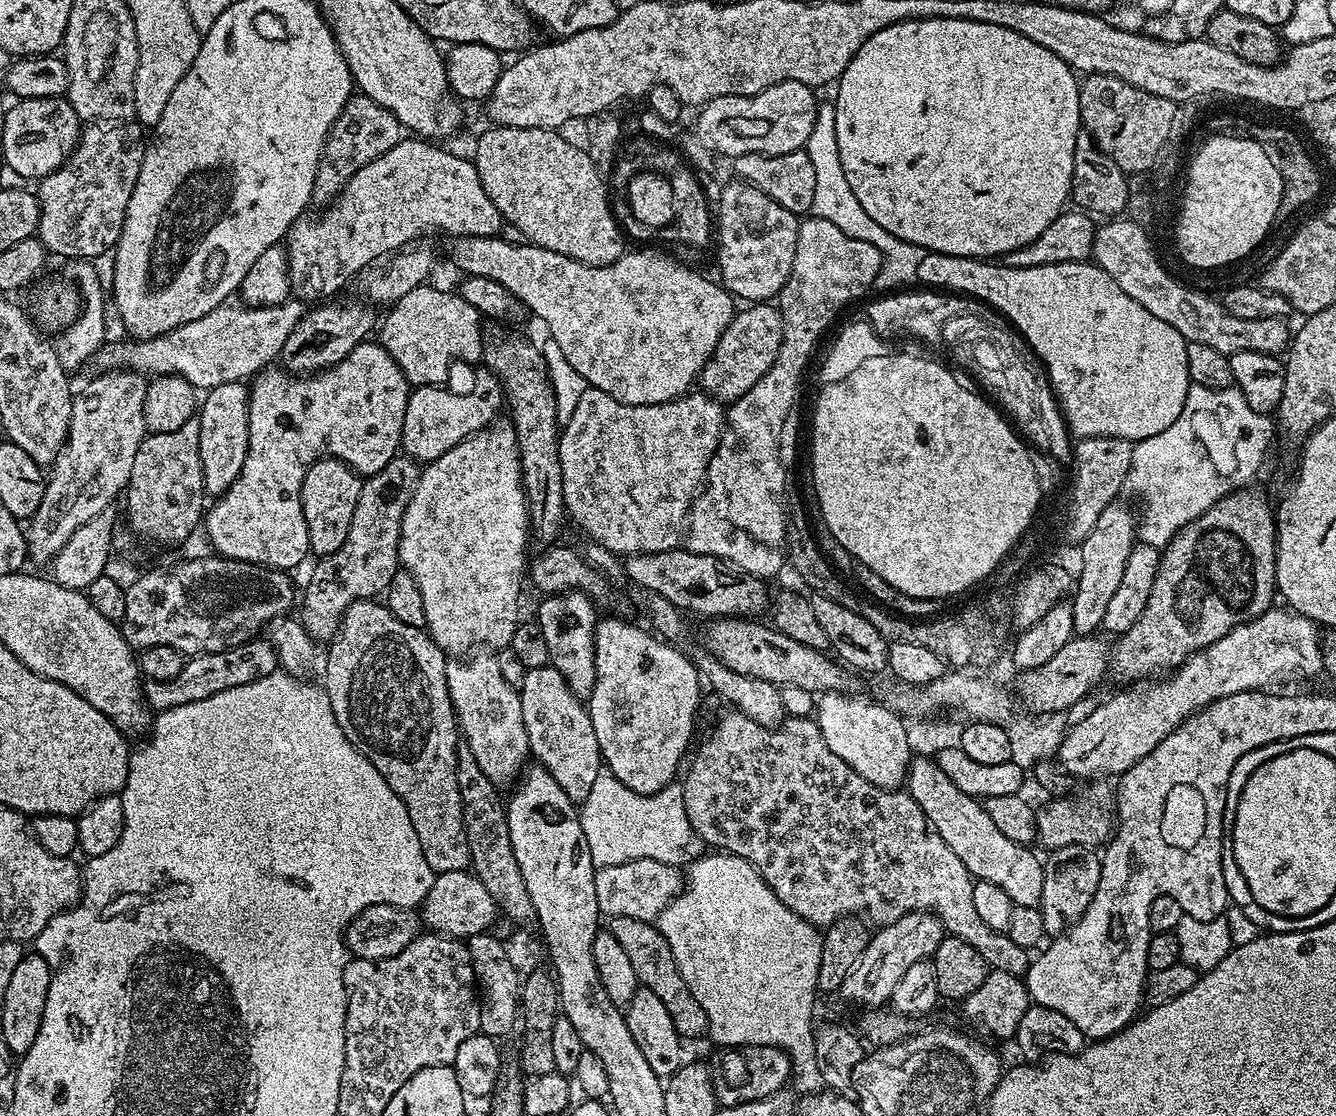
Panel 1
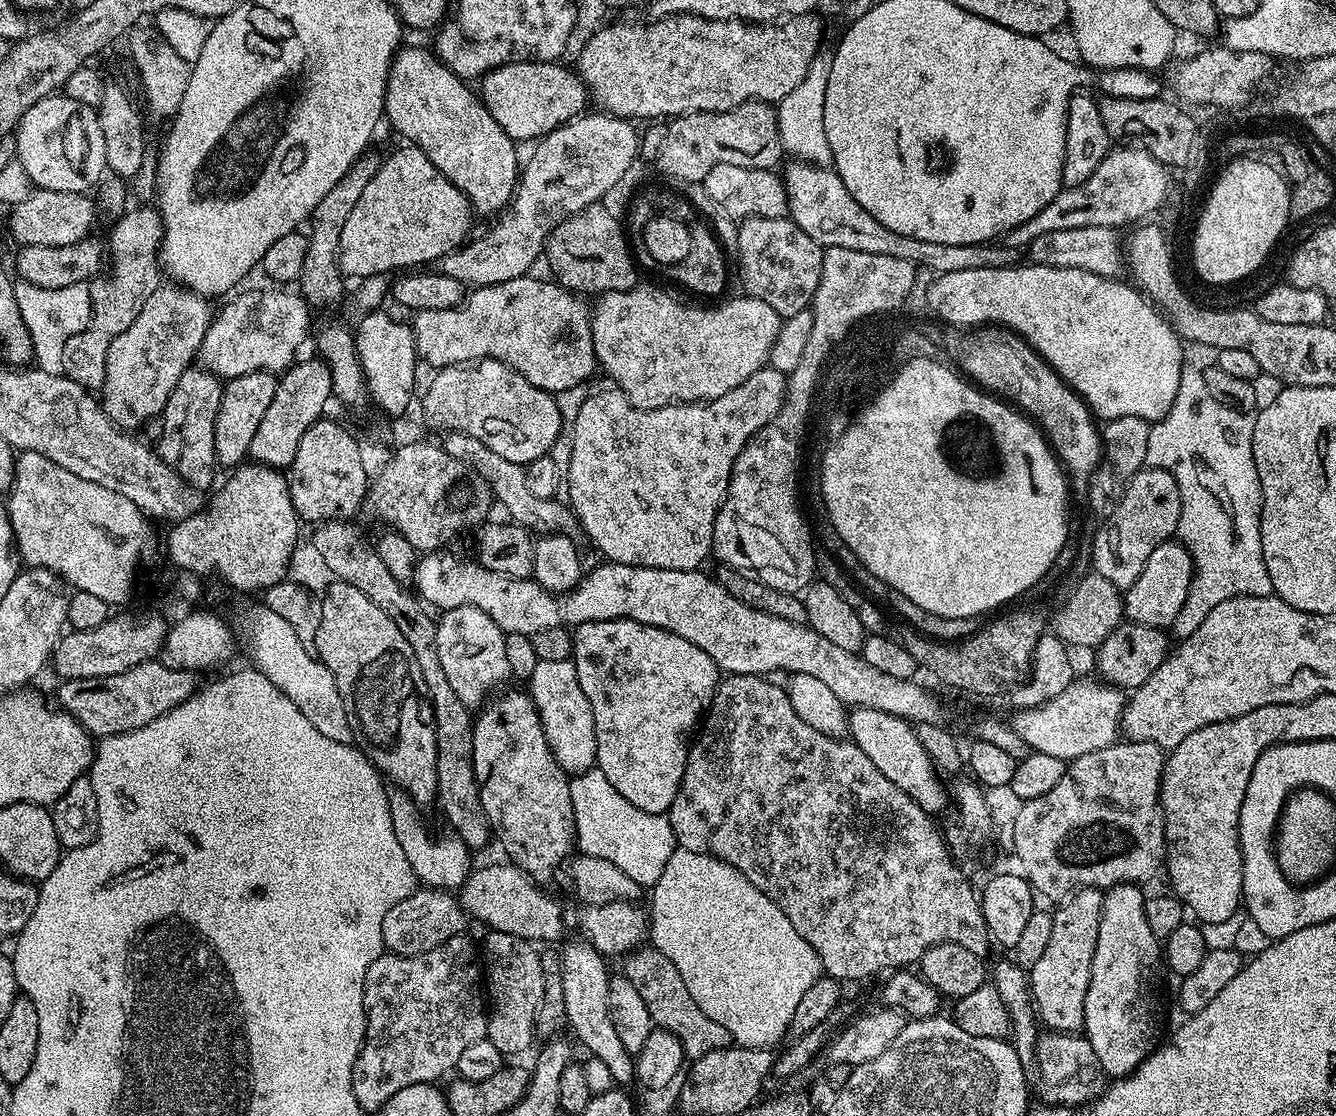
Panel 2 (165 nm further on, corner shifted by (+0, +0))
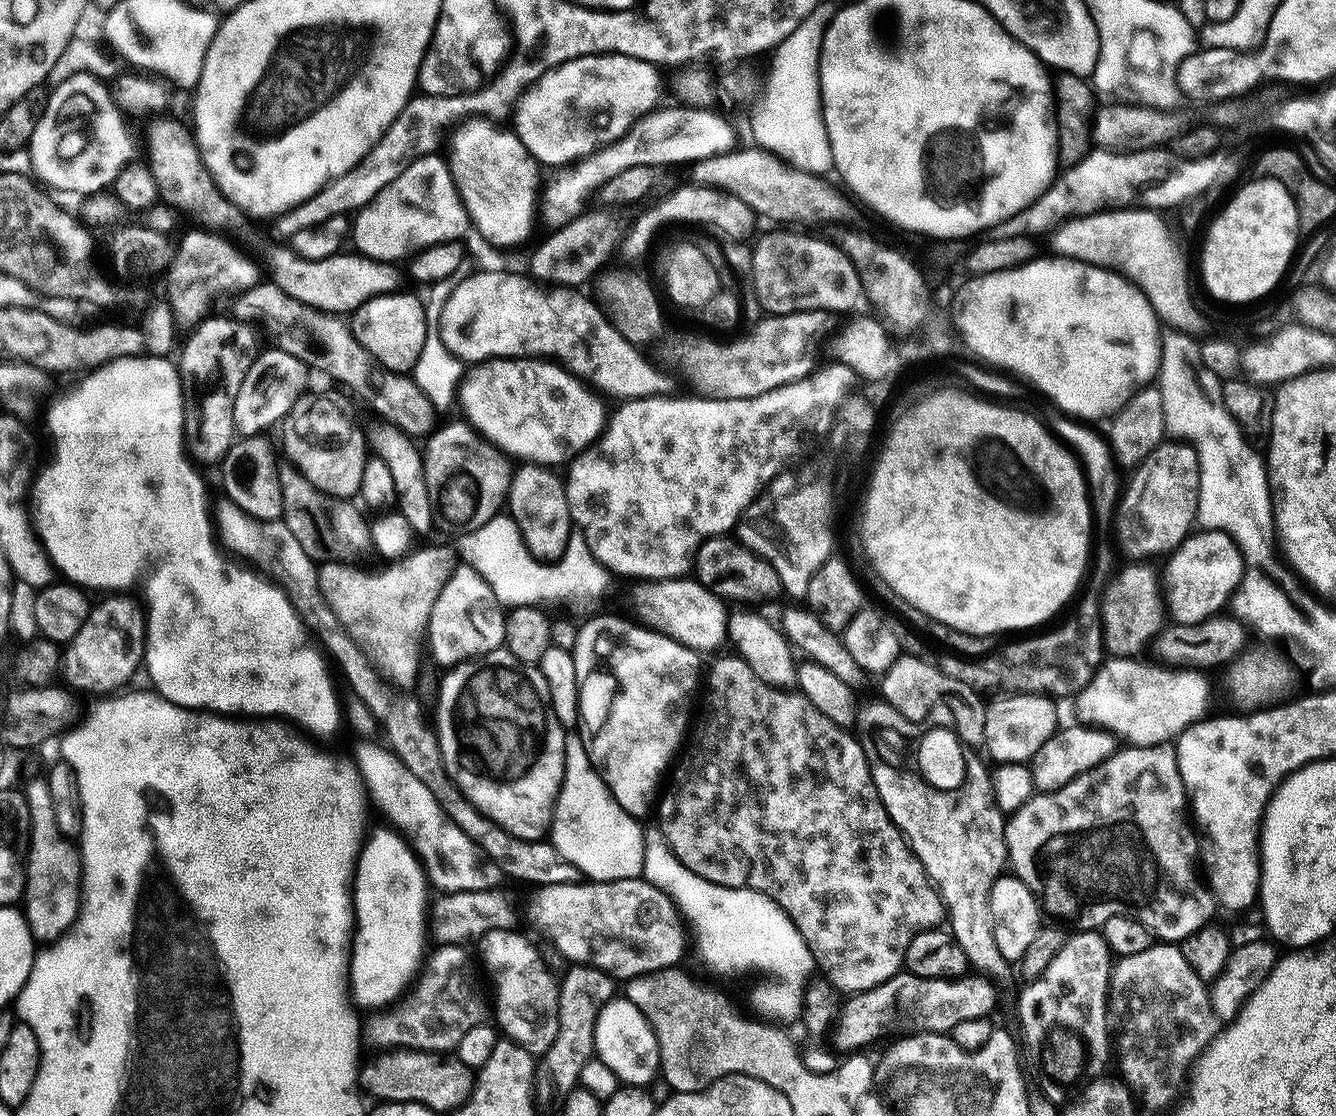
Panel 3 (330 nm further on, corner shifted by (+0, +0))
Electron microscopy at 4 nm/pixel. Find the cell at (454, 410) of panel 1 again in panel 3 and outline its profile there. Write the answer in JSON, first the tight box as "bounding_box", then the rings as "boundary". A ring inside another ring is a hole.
{"bounding_box":[458,358,606,466],"boundary":[[[493,358],[473,363],[458,387],[458,408],[460,404],[463,419],[485,440],[509,457],[517,456],[517,461],[545,466],[563,465],[588,445],[595,444],[606,423],[603,402],[591,387],[577,380],[567,368],[544,358]]]}

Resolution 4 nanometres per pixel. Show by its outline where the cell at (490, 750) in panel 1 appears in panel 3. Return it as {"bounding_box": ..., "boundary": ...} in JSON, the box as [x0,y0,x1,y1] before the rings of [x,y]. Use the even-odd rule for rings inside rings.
{"bounding_box":[426,567,505,666],"boundary":[[[457,567],[447,582],[442,586],[434,606],[430,610],[428,627],[426,629],[426,644],[432,647],[432,656],[444,666],[455,666],[469,660],[475,660],[490,654],[495,648],[501,647],[504,642],[504,617],[505,609],[496,599],[494,590],[486,583],[483,575],[472,568]]]}

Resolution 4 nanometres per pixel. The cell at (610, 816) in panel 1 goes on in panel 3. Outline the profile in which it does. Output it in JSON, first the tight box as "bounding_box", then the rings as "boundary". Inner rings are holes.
{"bounding_box":[550,735,645,882],"boundary":[[[569,735],[564,741],[564,777],[556,799],[556,808],[552,811],[550,829],[550,843],[556,847],[560,857],[570,862],[592,882],[637,879],[644,871],[645,829],[640,828],[640,824],[641,821],[637,817],[626,814],[626,810],[618,806],[606,782],[602,782],[598,770],[590,762],[583,739],[579,735]]]}

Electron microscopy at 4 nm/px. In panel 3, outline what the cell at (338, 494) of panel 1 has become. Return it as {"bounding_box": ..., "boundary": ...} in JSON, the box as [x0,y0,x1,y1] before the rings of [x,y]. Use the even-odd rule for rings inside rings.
{"bounding_box":[284,394,370,500],"boundary":[[[305,394],[294,402],[284,428],[284,452],[287,463],[301,472],[318,491],[337,500],[355,497],[362,486],[362,470],[370,458],[366,436],[360,428],[328,396]]]}

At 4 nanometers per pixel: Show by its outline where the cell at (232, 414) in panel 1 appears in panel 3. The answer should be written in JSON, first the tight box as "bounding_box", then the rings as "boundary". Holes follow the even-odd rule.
{"bounding_box":[233,346,310,437],"boundary":[[[272,346],[269,352],[261,351],[256,361],[246,370],[246,378],[242,378],[242,386],[238,386],[238,394],[233,396],[234,426],[241,437],[259,436],[267,433],[271,424],[279,425],[287,417],[289,410],[298,402],[298,398],[305,395],[310,369],[304,361],[294,358],[294,354],[286,354],[286,350]]]}

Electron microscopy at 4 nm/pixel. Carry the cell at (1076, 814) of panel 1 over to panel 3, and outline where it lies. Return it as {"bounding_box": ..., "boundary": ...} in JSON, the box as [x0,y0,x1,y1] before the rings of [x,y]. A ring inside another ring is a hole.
{"bounding_box":[1004,743,1218,942],"boundary":[[[1171,743],[1151,744],[1141,748],[1124,746],[1098,766],[1078,774],[1078,778],[1074,778],[1066,786],[1053,792],[1033,794],[1018,811],[1011,813],[1004,826],[1004,843],[1008,845],[1007,863],[1015,876],[1034,893],[1040,902],[1041,909],[1047,915],[1049,912],[1052,916],[1076,916],[1087,904],[1092,904],[1095,900],[1113,900],[1116,904],[1125,904],[1128,907],[1125,909],[1130,910],[1131,915],[1151,929],[1152,935],[1157,941],[1179,942],[1190,934],[1194,934],[1194,930],[1198,930],[1203,924],[1209,923],[1215,917],[1212,915],[1218,912],[1218,905],[1212,899],[1212,894],[1208,891],[1205,881],[1198,871],[1197,833],[1191,823],[1184,824],[1184,816],[1186,820],[1186,793],[1182,774],[1178,770],[1175,747]]]}

